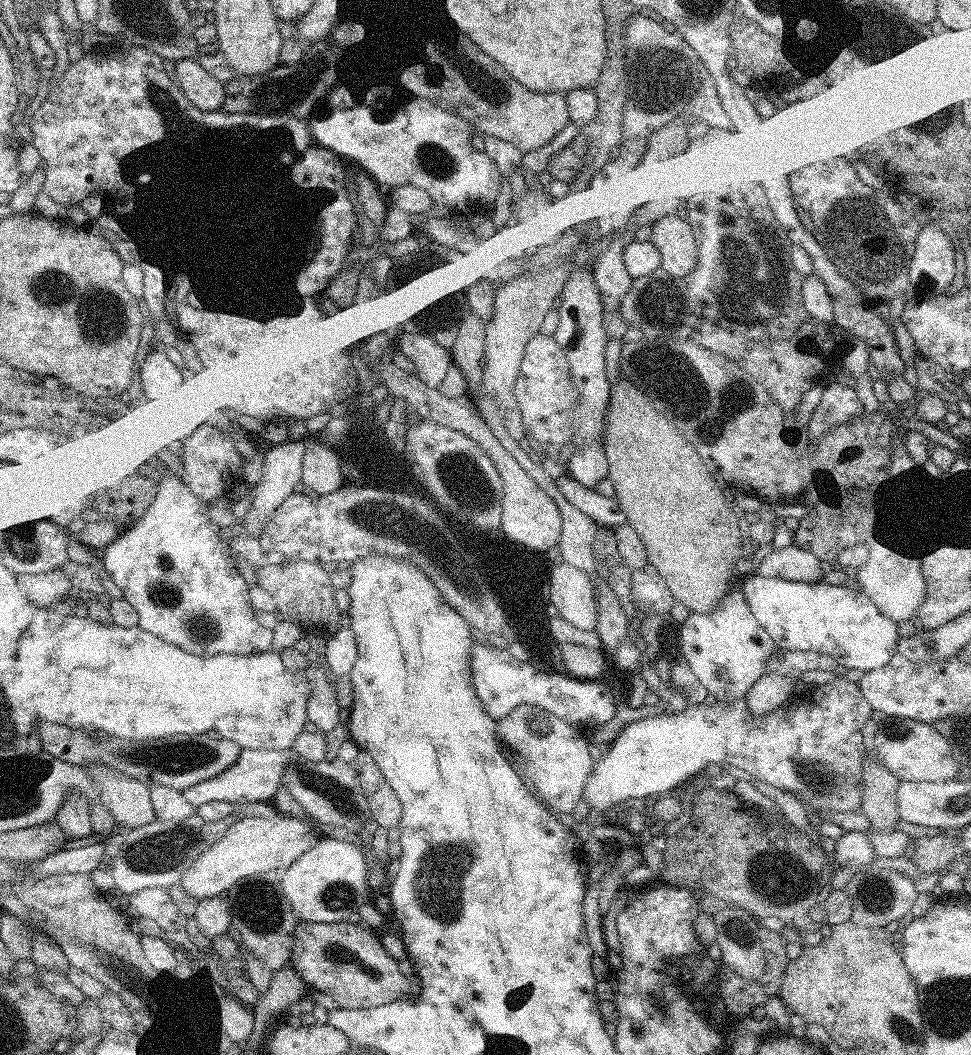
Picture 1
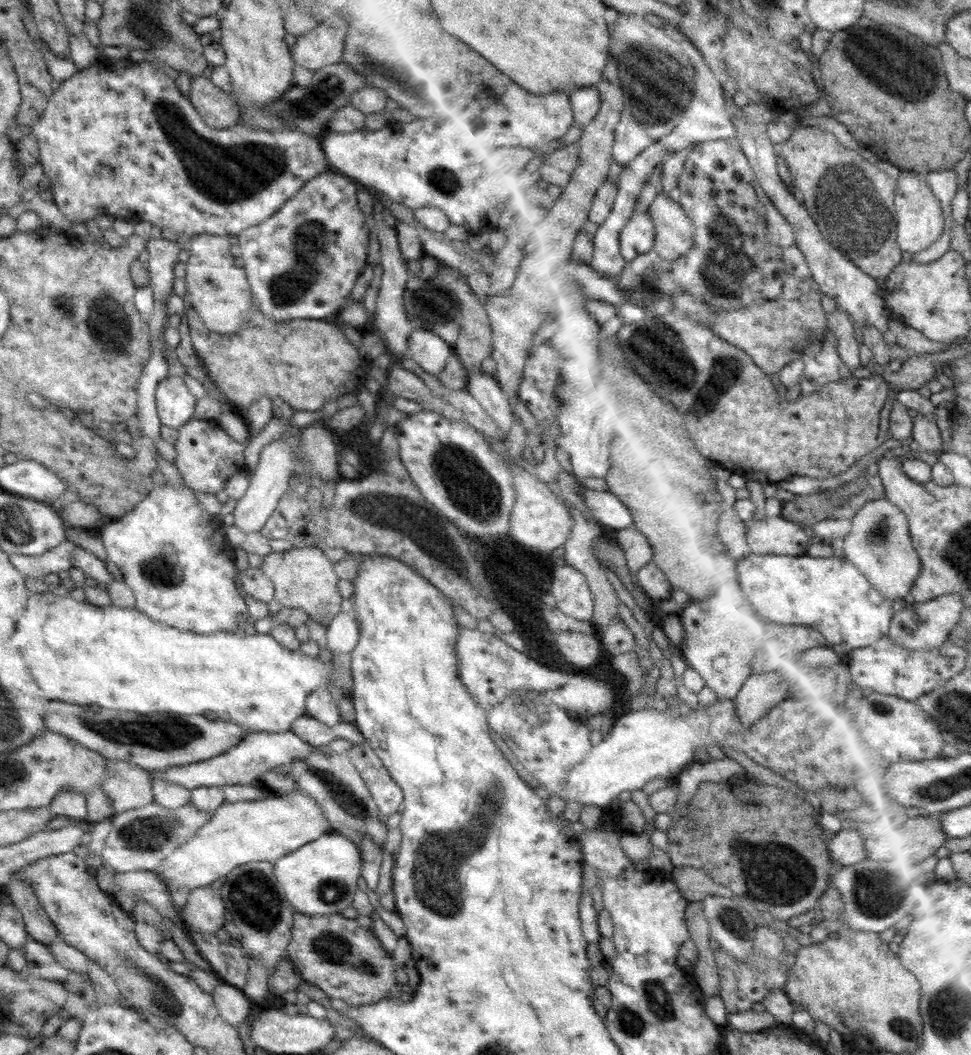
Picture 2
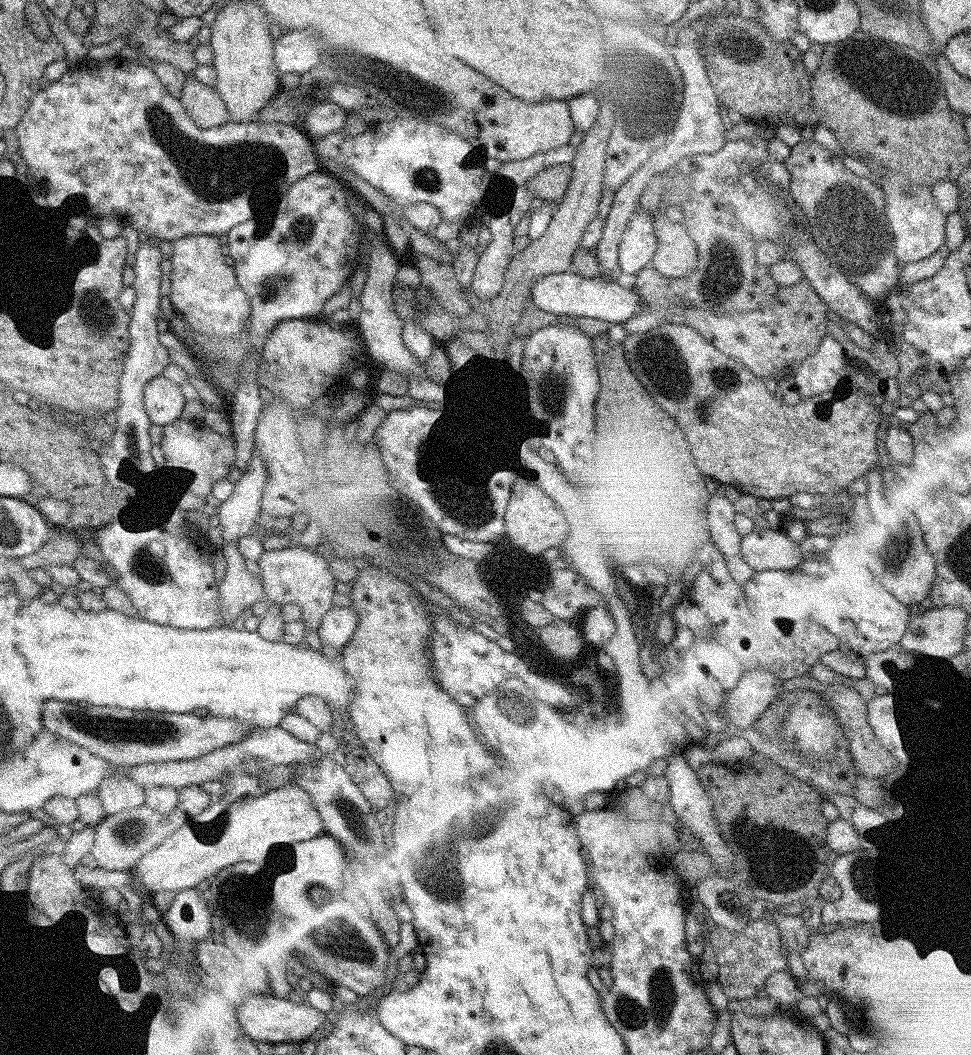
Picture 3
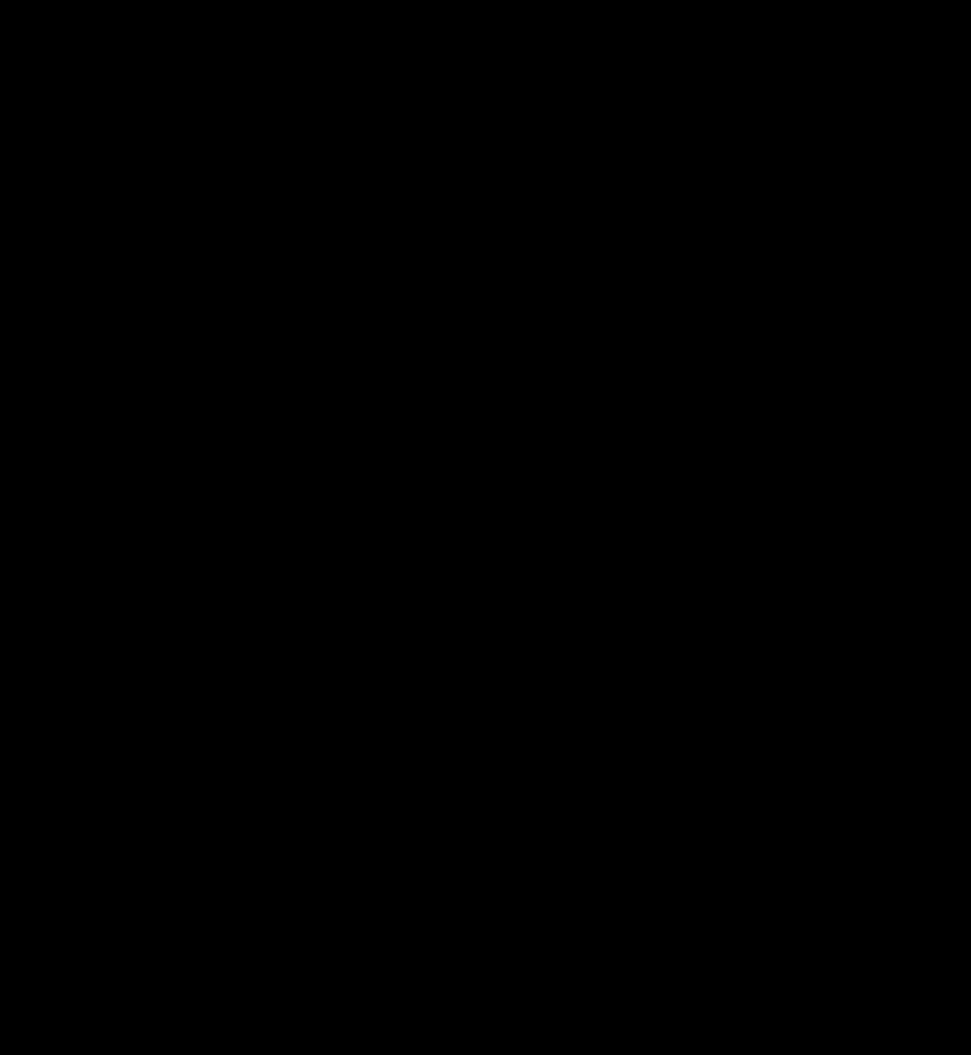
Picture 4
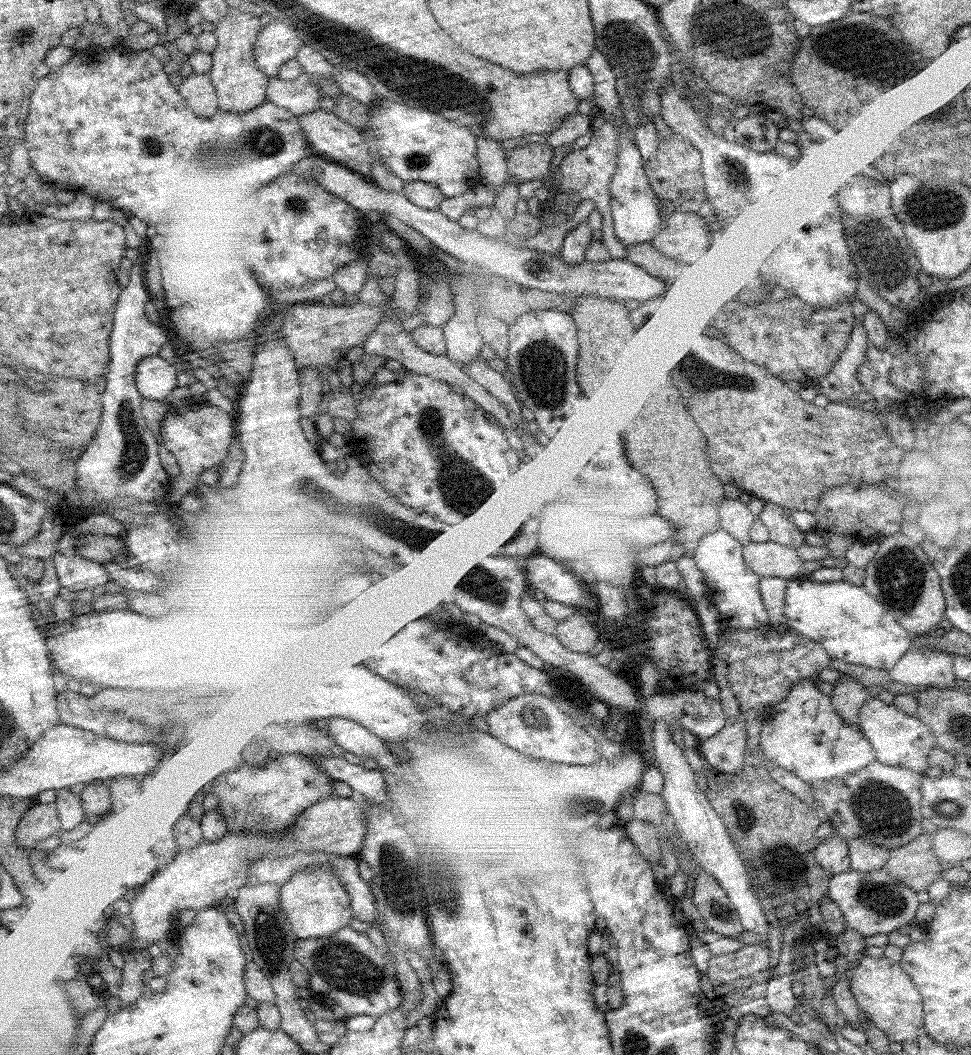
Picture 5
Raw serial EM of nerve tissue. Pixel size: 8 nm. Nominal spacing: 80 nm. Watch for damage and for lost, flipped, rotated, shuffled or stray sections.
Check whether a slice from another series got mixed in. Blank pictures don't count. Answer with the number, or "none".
none

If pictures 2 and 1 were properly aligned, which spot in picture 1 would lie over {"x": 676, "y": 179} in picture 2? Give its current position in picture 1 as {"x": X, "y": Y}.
{"x": 688, "y": 203}

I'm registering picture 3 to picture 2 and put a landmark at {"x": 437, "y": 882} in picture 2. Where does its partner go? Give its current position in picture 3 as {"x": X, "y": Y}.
{"x": 439, "y": 867}

